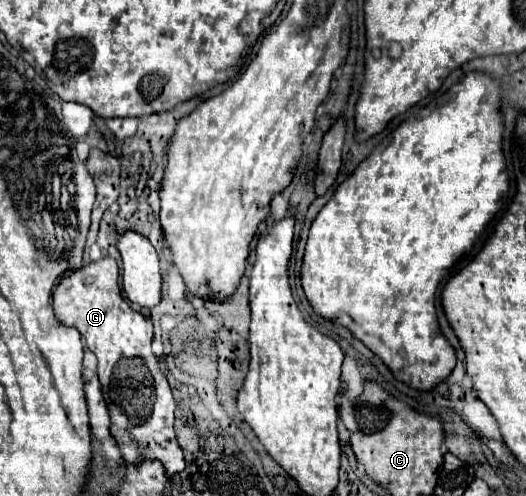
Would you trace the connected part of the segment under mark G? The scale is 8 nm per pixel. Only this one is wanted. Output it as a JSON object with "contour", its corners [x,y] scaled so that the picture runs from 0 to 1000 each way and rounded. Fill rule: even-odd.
{"contour":[[[194,520],[183,532],[160,536],[144,548],[137,548],[125,565],[110,573],[103,585],[103,633],[110,649],[122,657],[137,657],[152,669],[160,685],[160,702],[171,706],[186,722],[186,766],[194,778],[194,794],[209,831],[209,871],[228,899],[228,911],[240,931],[266,935],[274,923],[300,927],[312,940],[316,960],[327,960],[335,952],[350,948],[350,919],[338,899],[335,875],[331,875],[331,798],[319,778],[316,758],[304,746],[300,722],[289,714],[289,649],[278,645],[266,629],[251,625],[240,605],[228,593],[224,577],[224,532],[217,520]]]}

